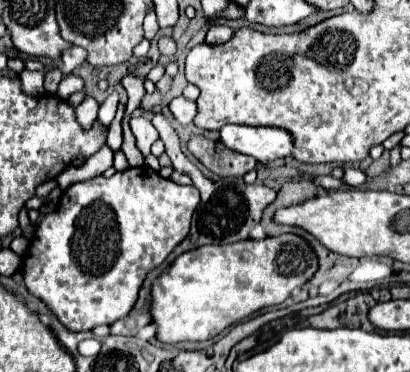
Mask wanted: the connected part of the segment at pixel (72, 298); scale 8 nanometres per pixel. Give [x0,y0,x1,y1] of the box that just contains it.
[22,166,200,332]

